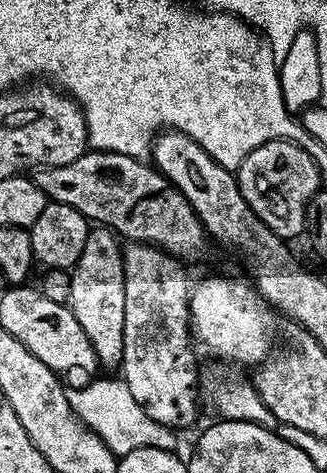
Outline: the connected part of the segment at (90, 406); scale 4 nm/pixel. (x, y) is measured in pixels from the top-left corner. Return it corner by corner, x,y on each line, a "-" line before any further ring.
96,381
88,387
80,387
70,392
71,408
75,411
75,416
89,428
116,457
127,453
132,453
135,449
142,447
156,447
157,449
174,452
176,432
172,428
161,425
133,401
133,393
129,393
126,383
116,381
116,383
102,383

